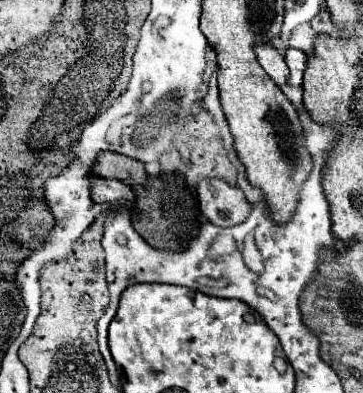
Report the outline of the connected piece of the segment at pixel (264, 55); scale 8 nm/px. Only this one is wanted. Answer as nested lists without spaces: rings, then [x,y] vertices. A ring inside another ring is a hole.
[[[259,44],[259,46],[255,46],[255,54],[257,54],[259,64],[263,66],[263,70],[271,76],[271,80],[275,84],[287,82],[289,68],[287,68],[287,64],[285,64],[285,60],[277,48],[273,48],[269,44]]]

